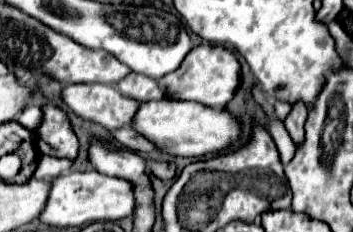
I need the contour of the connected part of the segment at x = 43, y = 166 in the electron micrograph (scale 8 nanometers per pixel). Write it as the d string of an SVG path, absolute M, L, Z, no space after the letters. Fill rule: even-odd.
M41 156L41 162L35 170L35 178L37 180L47 180L47 178L55 178L63 172L67 172L71 168L71 160L65 160L65 158L51 158L51 156Z

